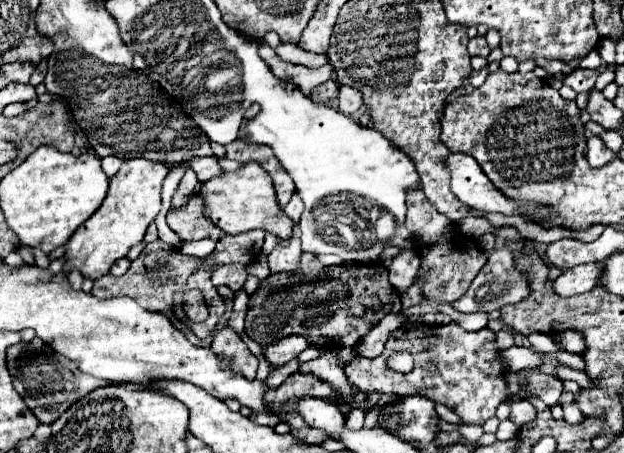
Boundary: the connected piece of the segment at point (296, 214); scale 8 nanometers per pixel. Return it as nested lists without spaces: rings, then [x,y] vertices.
[[[294,193],[292,195],[292,199],[290,199],[290,203],[284,207],[284,213],[294,221],[294,225],[300,221],[300,215],[302,215],[302,211],[304,211],[304,205],[302,205],[302,201],[300,201],[300,197],[298,197],[298,193]]]

